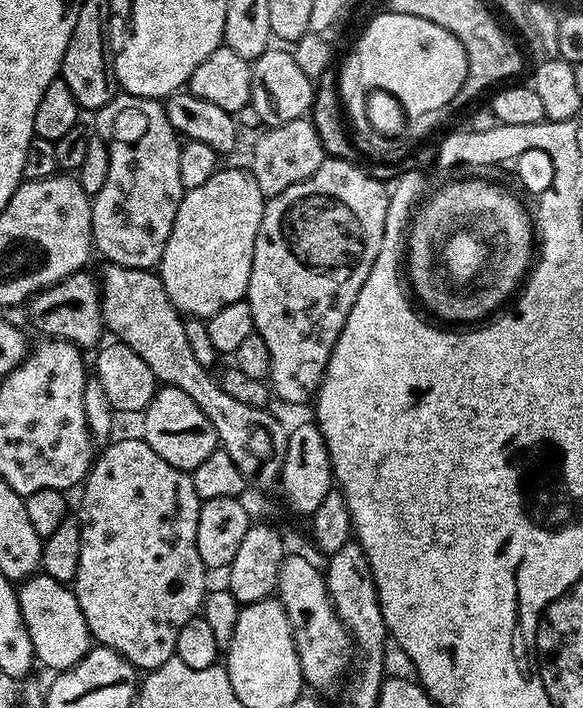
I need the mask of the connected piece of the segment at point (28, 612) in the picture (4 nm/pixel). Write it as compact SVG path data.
M37 574L19 585L18 595L22 618L26 622L26 630L30 630L30 642L41 665L44 663L51 670L69 668L94 647L92 631L86 626L82 606L78 606L76 593L68 584Z

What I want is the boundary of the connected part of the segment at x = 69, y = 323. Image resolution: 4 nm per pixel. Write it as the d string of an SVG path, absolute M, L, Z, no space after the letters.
M88 270L75 272L65 280L37 292L27 301L27 308L28 316L33 326L41 332L41 337L65 340L81 350L95 349L101 343L100 335L106 332L100 305L100 286L97 277L93 273L91 276Z

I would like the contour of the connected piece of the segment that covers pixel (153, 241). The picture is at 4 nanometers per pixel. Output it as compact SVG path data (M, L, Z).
M117 94L96 113L95 135L110 150L110 174L92 201L92 243L107 263L155 269L172 233L185 189L178 174L181 137L170 126L164 104Z

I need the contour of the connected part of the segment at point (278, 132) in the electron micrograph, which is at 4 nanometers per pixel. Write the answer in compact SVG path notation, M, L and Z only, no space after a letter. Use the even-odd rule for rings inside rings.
M305 118L261 131L254 148L254 162L250 171L254 182L258 182L258 190L262 190L265 198L271 198L310 178L310 174L314 174L314 170L322 166L325 158L326 153L318 138L318 130L314 130L311 119Z

